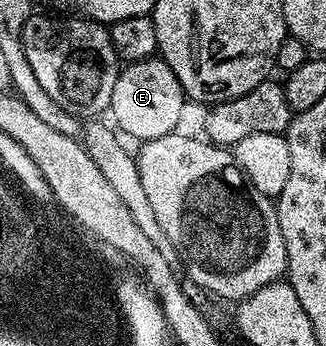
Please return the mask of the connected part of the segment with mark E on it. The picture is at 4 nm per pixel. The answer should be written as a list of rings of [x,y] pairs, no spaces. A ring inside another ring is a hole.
[[[162,57],[146,58],[140,62],[126,63],[113,84],[113,100],[109,111],[115,117],[114,125],[131,138],[139,138],[140,143],[157,140],[157,136],[174,134],[180,129],[179,121],[183,118],[185,95],[173,68]]]

